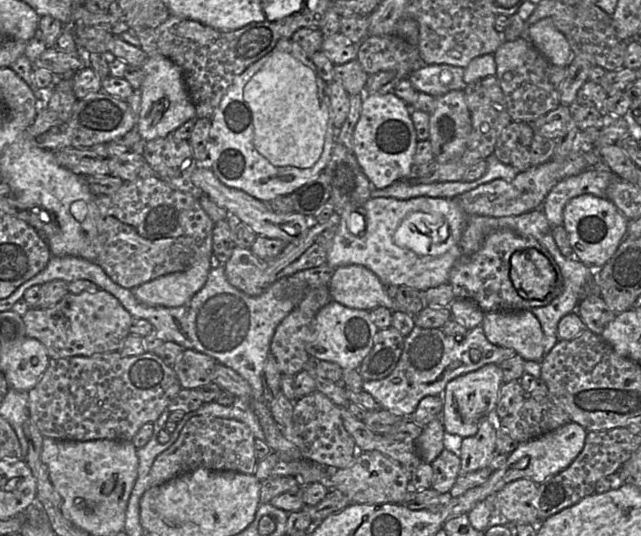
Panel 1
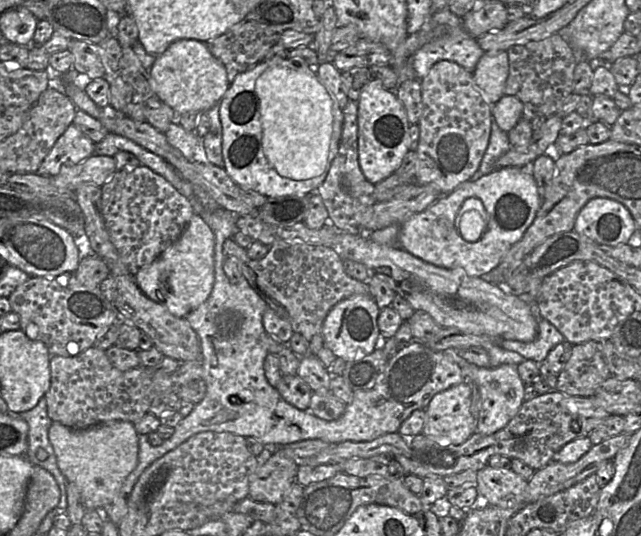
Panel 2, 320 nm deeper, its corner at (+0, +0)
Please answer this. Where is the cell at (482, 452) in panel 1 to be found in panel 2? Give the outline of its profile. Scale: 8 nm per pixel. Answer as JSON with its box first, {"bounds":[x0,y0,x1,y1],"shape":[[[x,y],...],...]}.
{"bounds":[443,349,525,435],"shape":[[[446,349],[443,352],[458,364],[465,378],[476,384],[479,390],[481,403],[476,432],[491,435],[504,428],[517,414],[524,402],[525,384],[519,376],[517,365],[503,364],[496,368],[482,368],[462,358],[455,349]]]}

